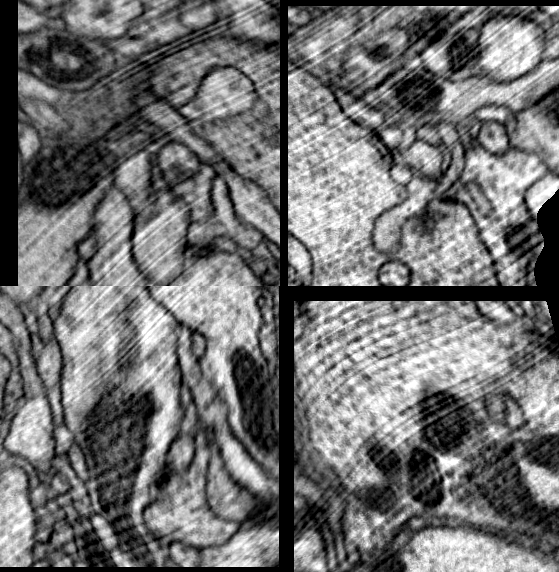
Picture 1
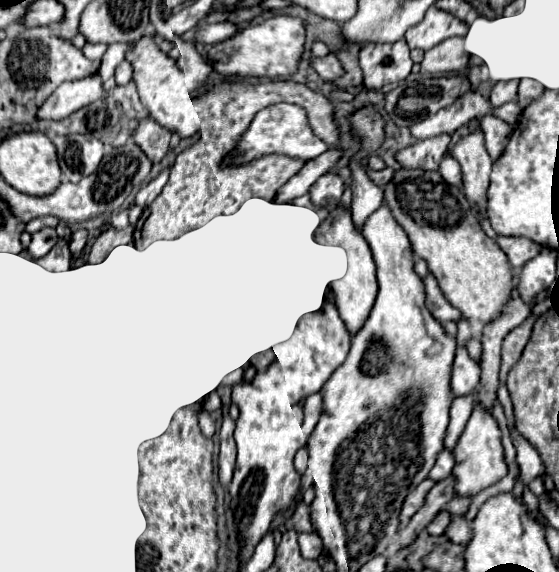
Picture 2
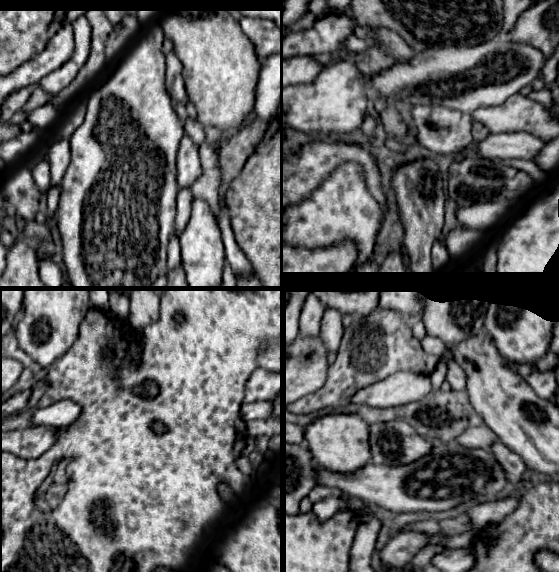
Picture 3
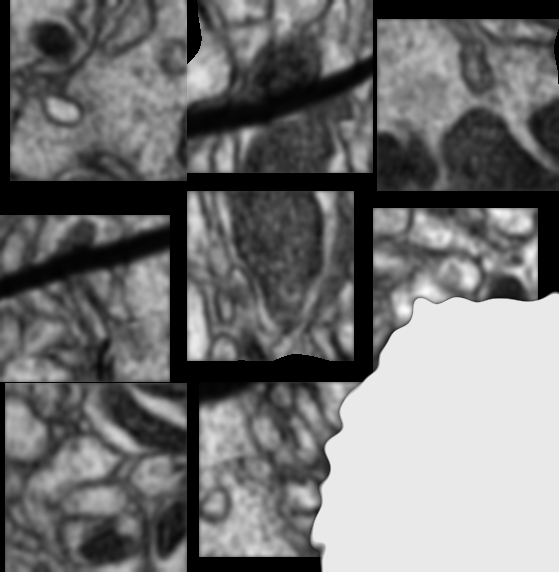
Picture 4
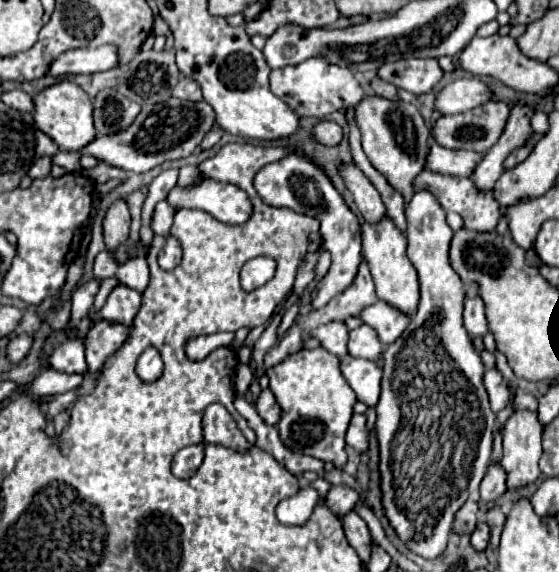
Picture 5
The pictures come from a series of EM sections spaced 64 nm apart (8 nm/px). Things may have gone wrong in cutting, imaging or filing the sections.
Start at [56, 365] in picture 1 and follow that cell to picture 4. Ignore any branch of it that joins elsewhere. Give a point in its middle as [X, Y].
[223, 161]

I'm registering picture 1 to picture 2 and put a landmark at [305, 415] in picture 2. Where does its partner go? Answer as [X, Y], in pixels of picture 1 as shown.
[187, 344]

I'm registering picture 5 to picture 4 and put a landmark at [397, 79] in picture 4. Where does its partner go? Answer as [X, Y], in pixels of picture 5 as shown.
[141, 455]

